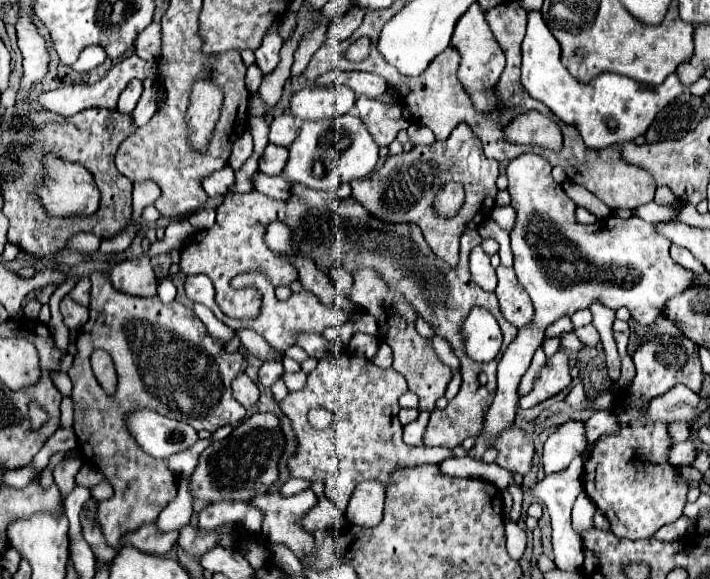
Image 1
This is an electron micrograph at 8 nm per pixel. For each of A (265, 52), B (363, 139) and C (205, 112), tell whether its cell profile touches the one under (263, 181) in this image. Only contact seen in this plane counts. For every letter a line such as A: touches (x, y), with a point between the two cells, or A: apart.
A: apart
B: touches (286, 178)
C: apart

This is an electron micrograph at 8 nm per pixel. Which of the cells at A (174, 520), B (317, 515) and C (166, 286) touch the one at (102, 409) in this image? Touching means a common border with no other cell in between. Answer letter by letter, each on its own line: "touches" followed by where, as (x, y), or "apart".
A: touches (169, 501)
B: apart
C: touches (163, 301)

